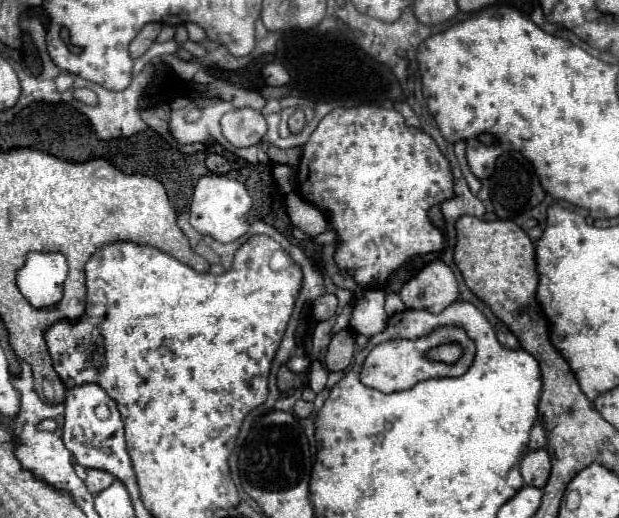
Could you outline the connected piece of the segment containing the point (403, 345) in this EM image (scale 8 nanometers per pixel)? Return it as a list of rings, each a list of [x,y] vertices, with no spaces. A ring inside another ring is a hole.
[[[438,327],[434,329],[430,335],[424,335],[424,337],[418,337],[418,339],[400,339],[400,341],[386,341],[382,345],[378,345],[376,349],[370,351],[370,355],[366,357],[364,361],[364,367],[362,367],[362,373],[360,373],[360,381],[366,385],[366,387],[372,387],[376,391],[382,391],[382,393],[396,393],[396,391],[406,391],[410,387],[414,387],[416,383],[420,381],[426,381],[426,379],[438,379],[438,377],[462,377],[472,361],[474,361],[474,355],[476,355],[476,343],[468,337],[468,333],[462,329],[462,327]],[[438,341],[456,341],[464,347],[464,355],[460,357],[460,361],[456,365],[438,365],[438,363],[432,363],[424,357],[424,353],[438,345]]]

